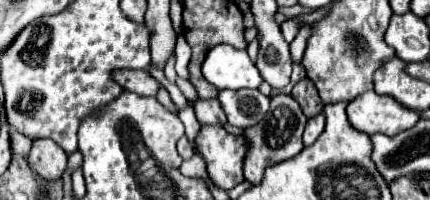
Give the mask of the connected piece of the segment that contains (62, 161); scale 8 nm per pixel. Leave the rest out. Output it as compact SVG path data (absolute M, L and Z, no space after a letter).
M36 140L28 154L28 164L40 178L60 180L68 164L68 154L50 140Z

